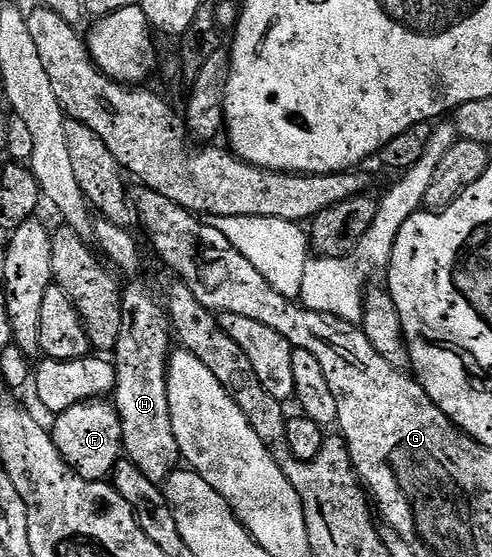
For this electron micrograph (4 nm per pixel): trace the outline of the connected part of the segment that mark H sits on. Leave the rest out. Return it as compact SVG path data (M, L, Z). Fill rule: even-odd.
M138 282L127 283L122 290L120 338L112 353L116 370L112 403L118 409L125 459L131 460L144 478L162 486L182 460L180 446L176 446L176 434L172 434L166 385L172 329L163 301L158 301L144 285L134 283Z

